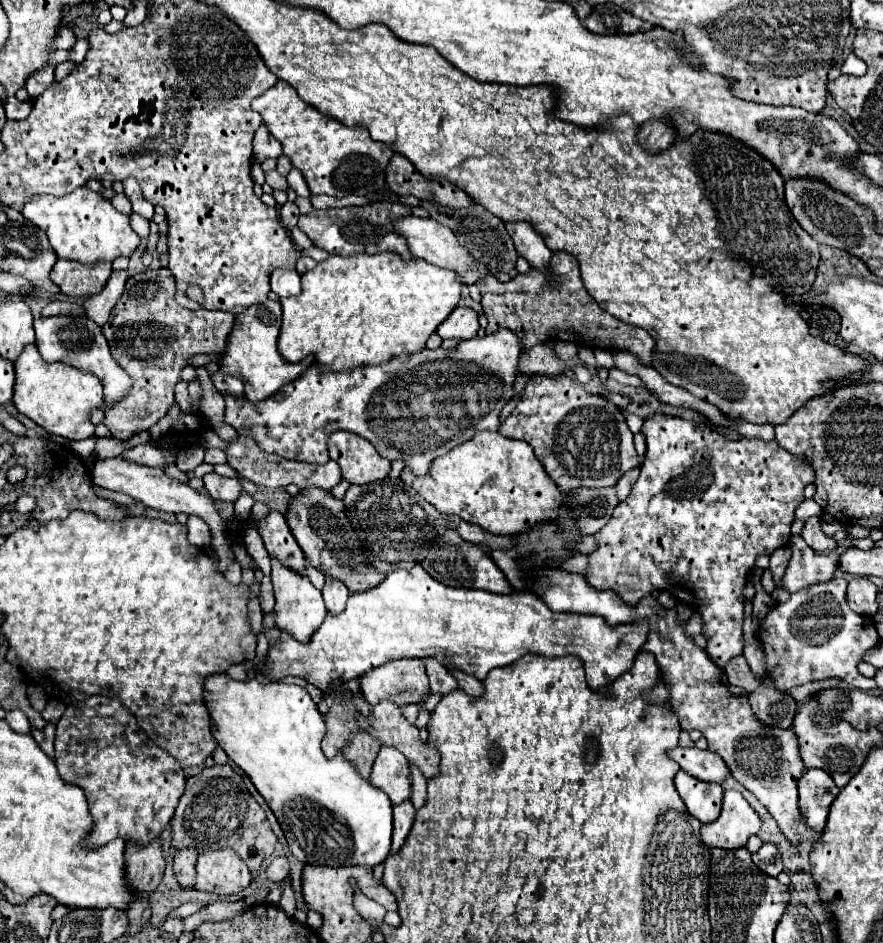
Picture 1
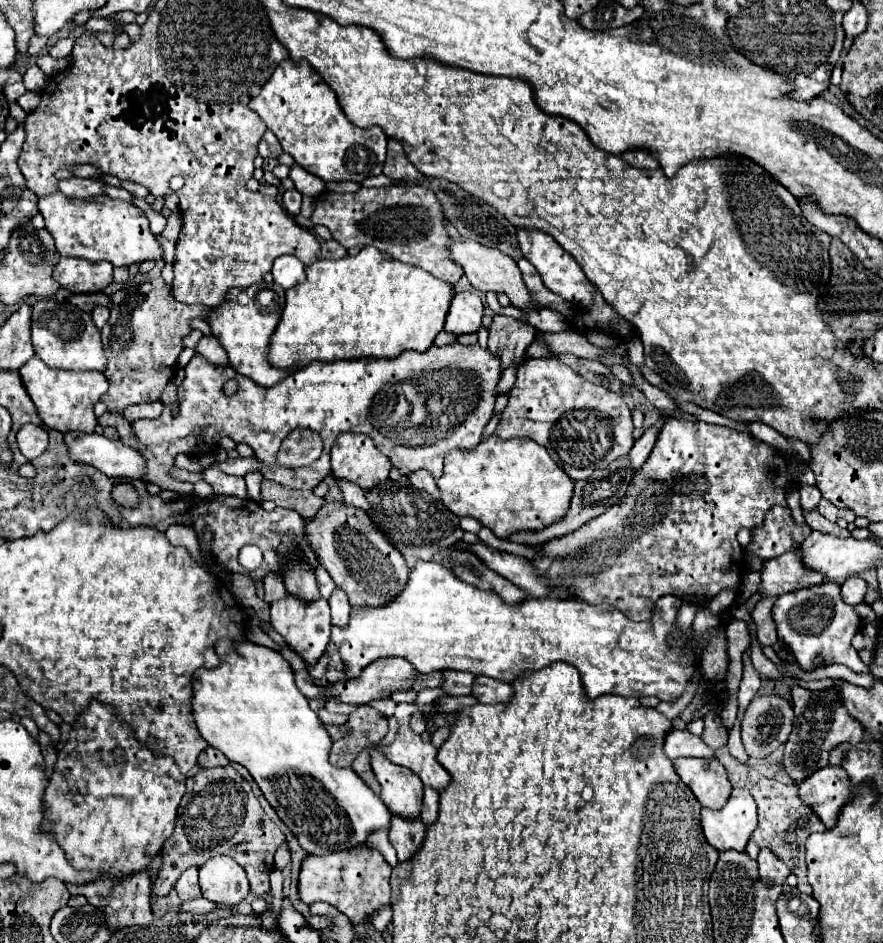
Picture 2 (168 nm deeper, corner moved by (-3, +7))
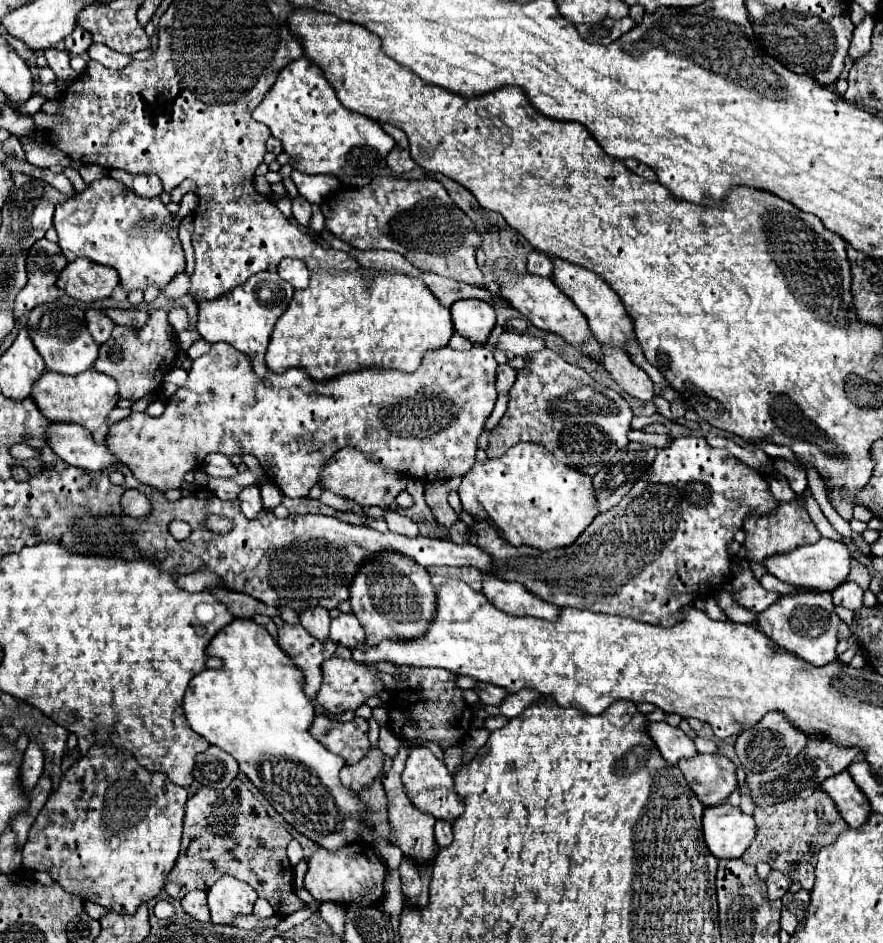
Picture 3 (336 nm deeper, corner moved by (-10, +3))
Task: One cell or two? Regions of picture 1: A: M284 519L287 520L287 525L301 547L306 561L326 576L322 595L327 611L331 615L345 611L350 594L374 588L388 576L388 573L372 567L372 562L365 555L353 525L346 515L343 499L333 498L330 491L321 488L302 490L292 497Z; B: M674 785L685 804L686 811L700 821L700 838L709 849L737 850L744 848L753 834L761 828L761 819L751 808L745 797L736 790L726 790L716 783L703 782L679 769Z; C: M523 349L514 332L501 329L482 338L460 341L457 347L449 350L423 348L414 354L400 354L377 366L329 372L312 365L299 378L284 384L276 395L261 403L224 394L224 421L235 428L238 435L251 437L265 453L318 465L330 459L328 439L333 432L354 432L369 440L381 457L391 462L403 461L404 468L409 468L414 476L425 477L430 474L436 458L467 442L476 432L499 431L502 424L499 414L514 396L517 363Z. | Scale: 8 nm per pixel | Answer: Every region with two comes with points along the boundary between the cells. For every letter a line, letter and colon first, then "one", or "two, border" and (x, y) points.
A: two, border (326, 577), (332, 576), (339, 579), (350, 593)
B: two, border (724, 791), (719, 814), (713, 821), (701, 825)
C: one

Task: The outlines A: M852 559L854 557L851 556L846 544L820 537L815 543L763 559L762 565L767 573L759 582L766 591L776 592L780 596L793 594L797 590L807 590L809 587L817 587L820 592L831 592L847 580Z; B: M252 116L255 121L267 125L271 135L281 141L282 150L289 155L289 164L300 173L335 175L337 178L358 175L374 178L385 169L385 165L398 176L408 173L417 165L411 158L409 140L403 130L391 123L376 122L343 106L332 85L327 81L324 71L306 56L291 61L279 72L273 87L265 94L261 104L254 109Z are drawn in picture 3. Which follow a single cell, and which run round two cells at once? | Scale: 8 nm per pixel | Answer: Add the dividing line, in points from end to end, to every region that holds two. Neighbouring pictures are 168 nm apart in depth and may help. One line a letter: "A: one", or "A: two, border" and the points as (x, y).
A: two, border (767, 573), (773, 574), (797, 589)
B: two, border (379, 122), (378, 124), (394, 143), (386, 155), (386, 164)

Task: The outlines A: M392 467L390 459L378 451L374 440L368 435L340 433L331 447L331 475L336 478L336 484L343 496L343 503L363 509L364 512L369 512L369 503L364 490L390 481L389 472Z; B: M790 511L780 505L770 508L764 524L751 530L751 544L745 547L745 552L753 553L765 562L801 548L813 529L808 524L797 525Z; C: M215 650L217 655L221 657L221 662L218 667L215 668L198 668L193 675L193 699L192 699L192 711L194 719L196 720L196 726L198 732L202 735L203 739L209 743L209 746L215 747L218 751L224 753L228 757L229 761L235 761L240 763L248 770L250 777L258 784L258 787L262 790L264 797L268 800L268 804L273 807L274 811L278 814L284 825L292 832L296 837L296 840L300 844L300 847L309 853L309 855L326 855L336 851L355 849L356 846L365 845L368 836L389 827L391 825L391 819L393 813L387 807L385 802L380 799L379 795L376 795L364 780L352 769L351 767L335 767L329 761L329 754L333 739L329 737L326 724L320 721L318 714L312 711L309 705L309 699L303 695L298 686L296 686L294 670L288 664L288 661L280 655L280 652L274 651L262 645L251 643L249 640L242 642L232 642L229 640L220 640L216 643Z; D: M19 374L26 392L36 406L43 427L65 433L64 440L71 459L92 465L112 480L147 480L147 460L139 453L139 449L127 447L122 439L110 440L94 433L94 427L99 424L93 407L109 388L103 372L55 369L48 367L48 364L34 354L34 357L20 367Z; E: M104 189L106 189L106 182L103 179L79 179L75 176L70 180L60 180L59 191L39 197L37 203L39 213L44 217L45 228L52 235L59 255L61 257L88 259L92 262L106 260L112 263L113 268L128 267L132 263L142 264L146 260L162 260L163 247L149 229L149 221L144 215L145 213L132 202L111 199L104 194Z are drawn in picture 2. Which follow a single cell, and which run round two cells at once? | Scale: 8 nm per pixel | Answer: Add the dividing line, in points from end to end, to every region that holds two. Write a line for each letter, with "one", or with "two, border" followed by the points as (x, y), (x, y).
A: two, border (336, 478), (345, 478), (355, 482), (363, 490)
B: one
C: one
D: two, border (93, 433), (69, 431), (65, 434)
E: two, border (59, 191), (67, 196), (80, 199), (90, 199), (93, 196), (104, 195)

